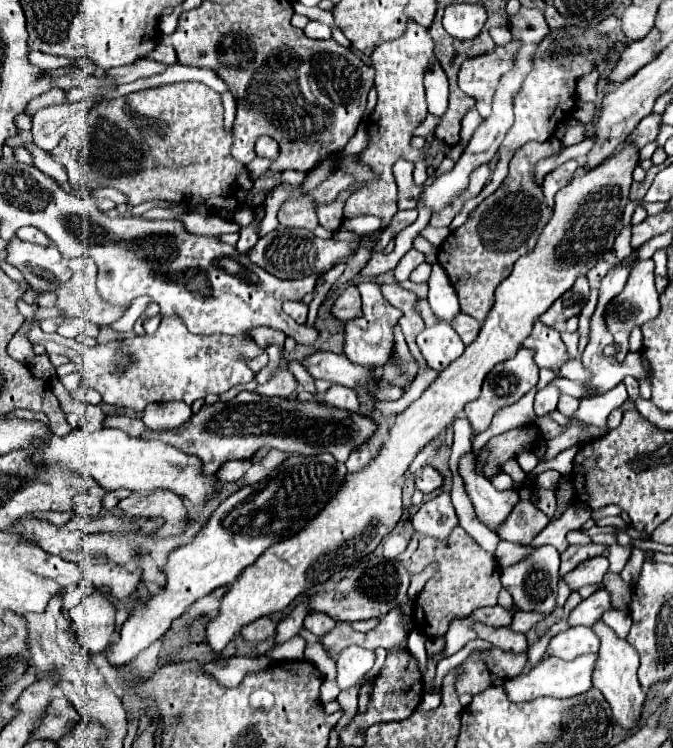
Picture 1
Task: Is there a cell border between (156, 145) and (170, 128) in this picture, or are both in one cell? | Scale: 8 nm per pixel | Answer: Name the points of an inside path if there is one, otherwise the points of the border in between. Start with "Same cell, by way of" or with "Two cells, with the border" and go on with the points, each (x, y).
Same cell, by way of (167, 141)

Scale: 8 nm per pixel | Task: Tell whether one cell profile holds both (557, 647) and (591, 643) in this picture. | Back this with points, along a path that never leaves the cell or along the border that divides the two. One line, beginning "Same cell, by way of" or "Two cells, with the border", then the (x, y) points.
Same cell, by way of (574, 638)

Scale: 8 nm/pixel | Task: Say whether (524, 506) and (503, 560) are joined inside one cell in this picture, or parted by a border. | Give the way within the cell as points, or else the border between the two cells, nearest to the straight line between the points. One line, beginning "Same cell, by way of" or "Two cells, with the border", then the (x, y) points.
Two cells, with the border (501, 539), (510, 542), (515, 542), (516, 544), (522, 546), (532, 545)

